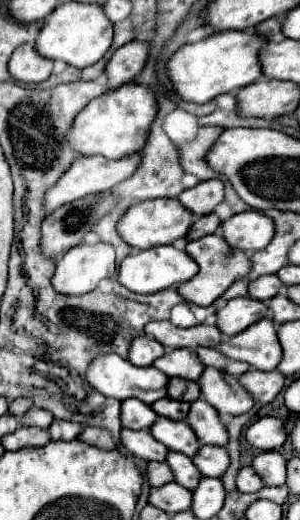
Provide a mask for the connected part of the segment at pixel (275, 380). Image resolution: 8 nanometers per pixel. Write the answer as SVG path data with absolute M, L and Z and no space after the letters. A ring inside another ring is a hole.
M246 371L240 377L240 383L258 403L270 403L284 389L284 375L280 371Z

